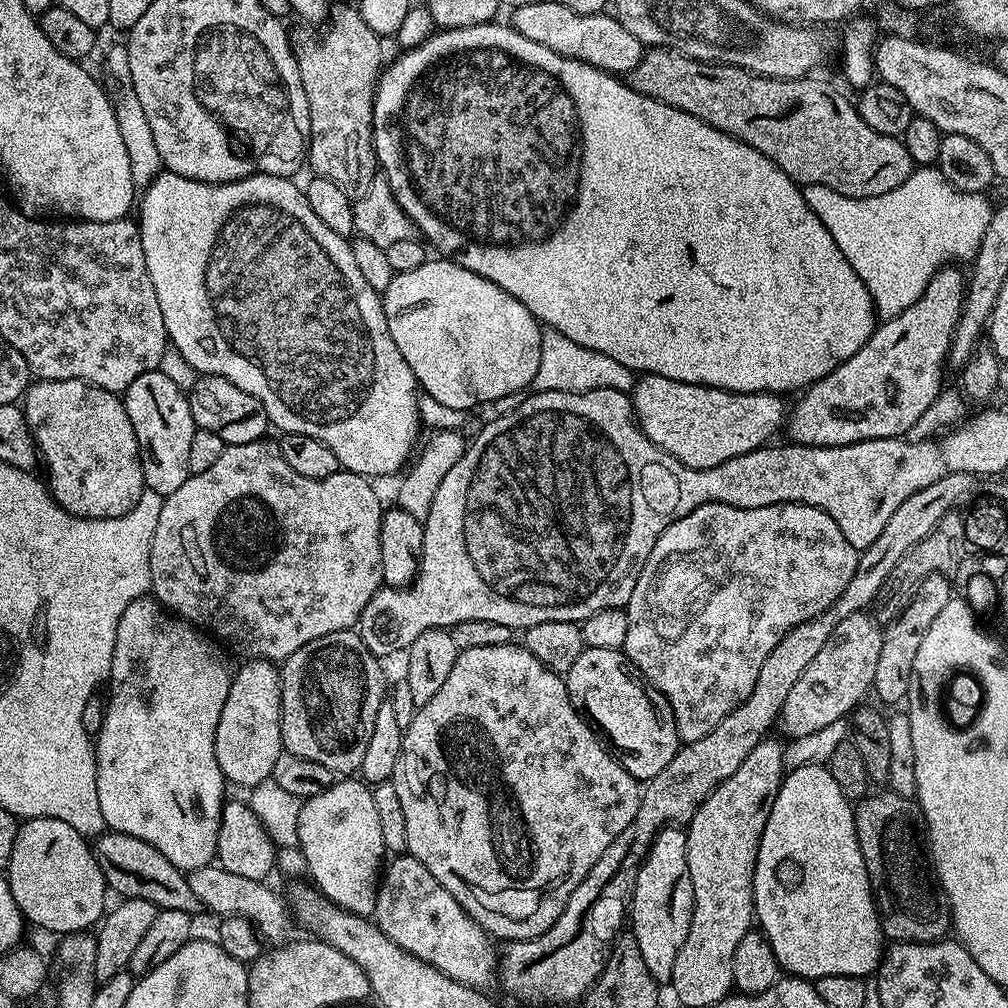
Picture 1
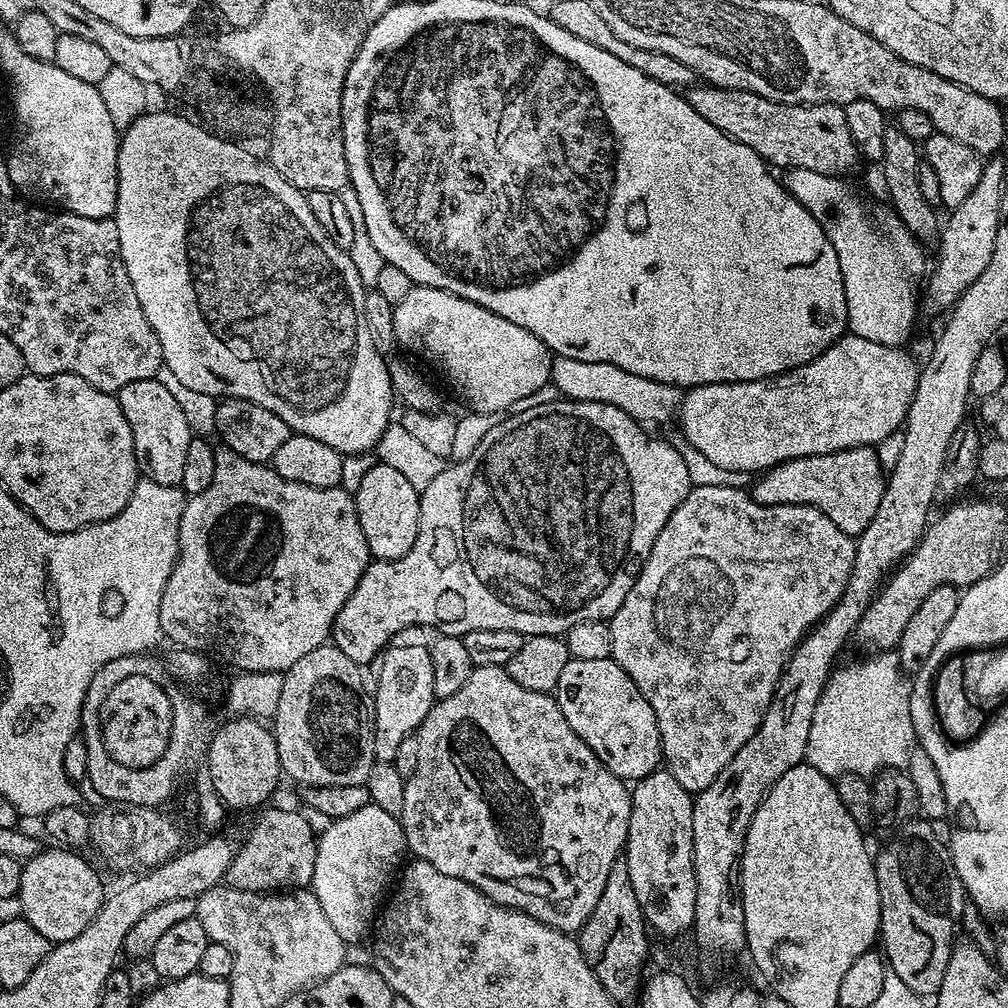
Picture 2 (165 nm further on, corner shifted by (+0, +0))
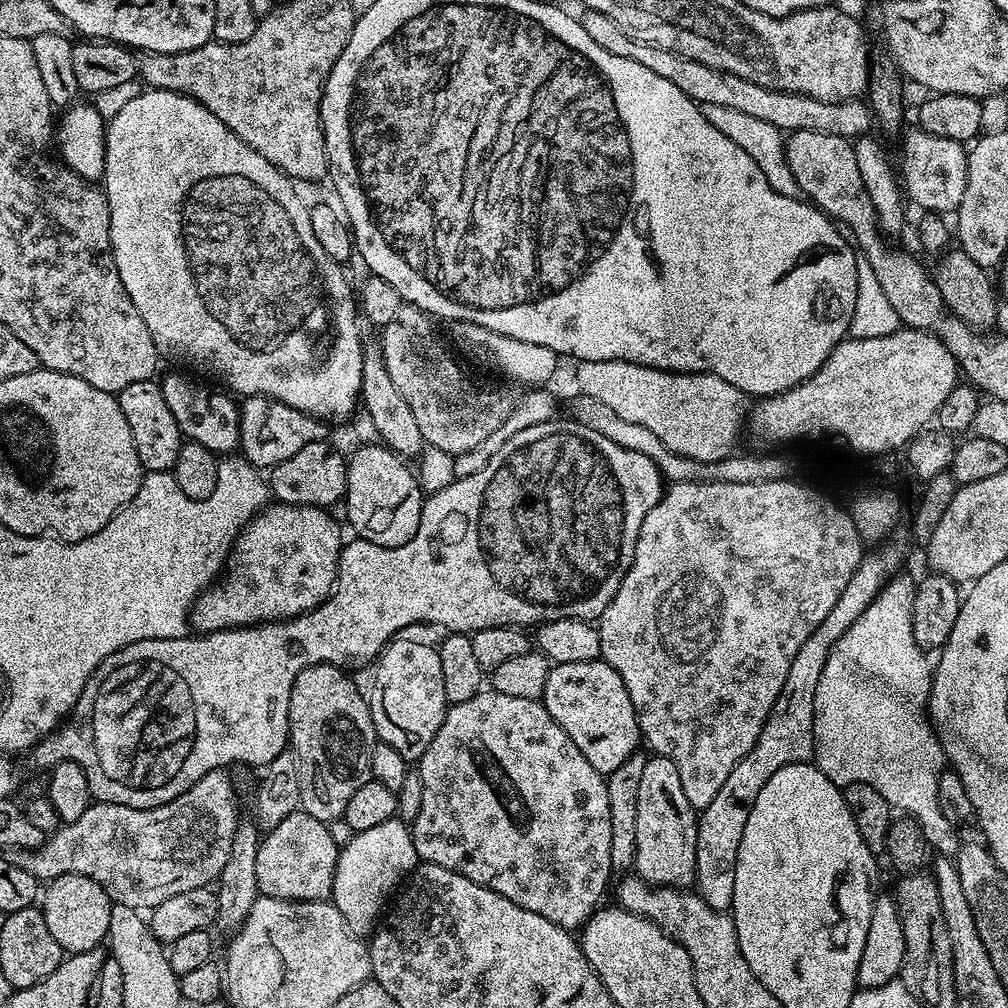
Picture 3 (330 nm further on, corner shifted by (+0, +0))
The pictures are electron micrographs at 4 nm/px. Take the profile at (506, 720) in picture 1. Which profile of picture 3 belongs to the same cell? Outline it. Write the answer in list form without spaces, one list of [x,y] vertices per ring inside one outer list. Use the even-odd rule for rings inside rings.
[[[482,690],[474,694],[474,698],[466,698],[466,702],[451,705],[442,726],[438,726],[438,734],[434,734],[434,742],[430,742],[420,756],[418,771],[422,778],[422,810],[418,810],[418,818],[411,821],[410,827],[414,850],[423,863],[454,870],[470,878],[470,882],[478,882],[478,886],[486,886],[502,894],[502,898],[510,898],[510,902],[522,906],[522,910],[534,910],[534,914],[550,918],[550,922],[558,926],[569,930],[583,929],[592,913],[601,907],[600,899],[608,888],[608,879],[614,876],[610,862],[610,801],[606,798],[606,776],[586,762],[582,750],[570,742],[570,734],[550,718],[550,710],[546,710],[540,700]]]

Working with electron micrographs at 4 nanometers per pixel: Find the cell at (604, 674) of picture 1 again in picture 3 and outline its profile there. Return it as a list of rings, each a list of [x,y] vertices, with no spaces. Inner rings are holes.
[[[602,658],[549,667],[542,703],[550,710],[550,718],[570,734],[570,742],[582,750],[594,770],[605,774],[618,770],[618,766],[641,747],[640,723],[634,702],[630,702],[630,694],[626,694],[626,682],[622,682],[618,670]]]

